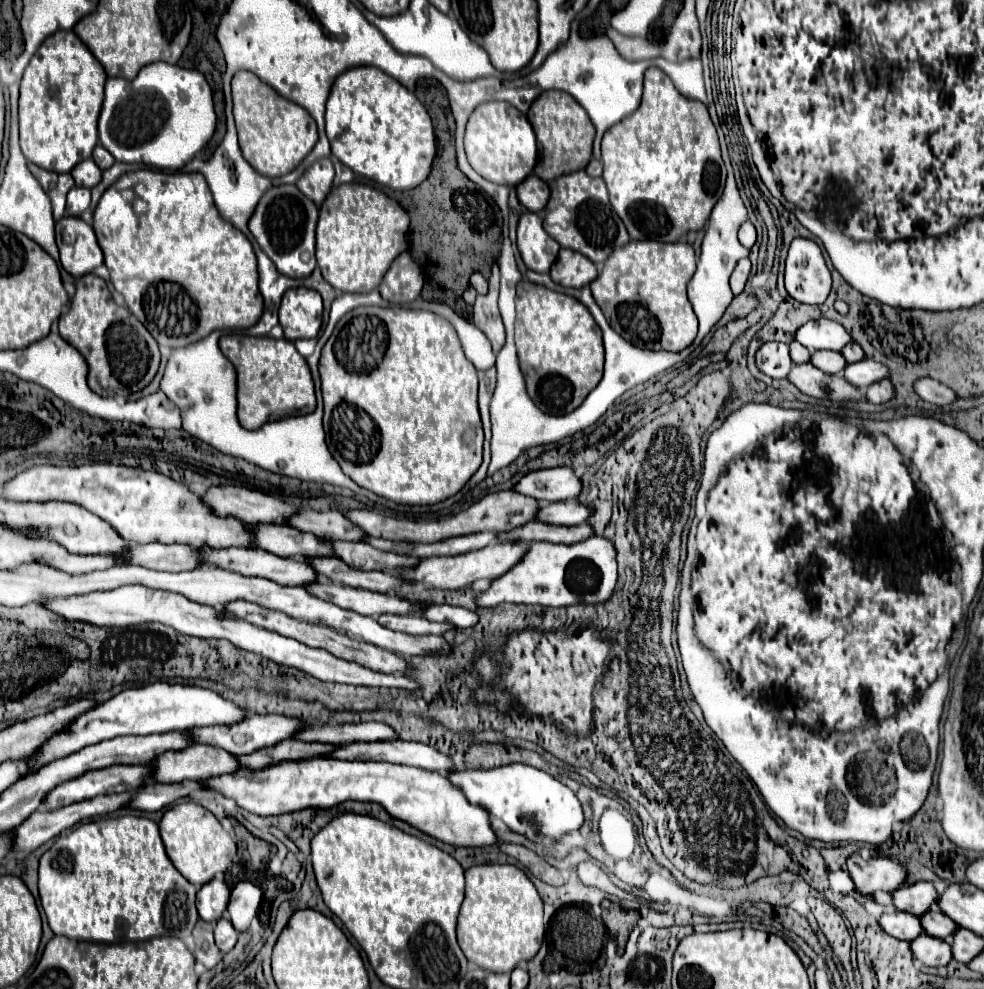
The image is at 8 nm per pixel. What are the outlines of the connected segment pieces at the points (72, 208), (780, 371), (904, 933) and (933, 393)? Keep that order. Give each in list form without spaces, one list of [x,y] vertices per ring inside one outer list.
[[[74,186],[68,192],[68,202],[66,202],[66,214],[70,216],[80,216],[90,204],[90,190],[88,188],[78,188]]]
[[[764,342],[756,352],[756,366],[770,378],[786,378],[792,368],[788,346],[782,342]]]
[[[894,908],[884,912],[880,918],[878,918],[878,924],[884,932],[888,932],[890,936],[894,938],[900,938],[900,940],[914,940],[918,934],[922,934],[922,928],[920,928],[920,922],[918,922],[918,916],[912,916],[908,912],[900,912]]]
[[[918,378],[914,382],[914,392],[922,400],[926,400],[930,404],[936,404],[936,406],[946,406],[946,404],[950,404],[956,398],[956,394],[948,386],[940,384],[934,378]]]

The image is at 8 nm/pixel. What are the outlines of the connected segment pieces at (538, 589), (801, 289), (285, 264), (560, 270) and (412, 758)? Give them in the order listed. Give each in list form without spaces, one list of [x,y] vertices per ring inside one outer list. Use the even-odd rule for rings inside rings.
[[[594,536],[576,544],[552,544],[552,542],[530,542],[524,558],[506,574],[492,580],[476,604],[492,608],[504,602],[510,604],[540,604],[540,606],[570,606],[578,602],[606,602],[616,586],[616,552],[614,546]]]
[[[794,238],[784,268],[788,294],[802,304],[822,304],[830,292],[832,278],[820,246],[808,238]]]
[[[294,184],[272,186],[260,198],[248,228],[256,238],[262,252],[274,262],[276,270],[288,278],[300,280],[312,274],[316,268],[314,258],[314,228],[318,220],[318,206],[308,200]]]
[[[560,248],[560,254],[550,268],[550,276],[564,288],[580,288],[590,284],[598,276],[598,272],[596,266],[580,252]]]
[[[376,740],[376,742],[348,742],[340,744],[328,754],[340,760],[372,760],[372,762],[392,762],[404,766],[426,768],[434,772],[448,772],[454,766],[450,758],[436,752],[432,746],[406,740]]]

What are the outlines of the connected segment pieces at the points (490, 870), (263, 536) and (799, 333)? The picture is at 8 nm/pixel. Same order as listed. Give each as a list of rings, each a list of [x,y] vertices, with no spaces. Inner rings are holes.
[[[478,864],[466,872],[466,892],[458,916],[458,944],[468,962],[492,970],[512,972],[520,960],[530,960],[544,938],[542,900],[530,878],[512,864]]]
[[[246,524],[254,532],[254,548],[268,550],[276,556],[304,558],[304,556],[334,556],[326,540],[314,534],[300,532],[292,526],[280,524]]]
[[[820,318],[800,326],[796,330],[796,340],[810,352],[814,352],[814,350],[840,350],[852,338],[838,322]]]

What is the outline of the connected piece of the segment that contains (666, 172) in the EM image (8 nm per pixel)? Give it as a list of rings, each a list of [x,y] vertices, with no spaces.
[[[648,68],[644,74],[644,94],[636,112],[614,124],[602,138],[604,182],[610,192],[614,212],[626,224],[632,240],[676,242],[690,230],[704,228],[714,204],[722,196],[726,166],[720,156],[716,128],[706,106],[682,96],[672,80],[660,68]]]

